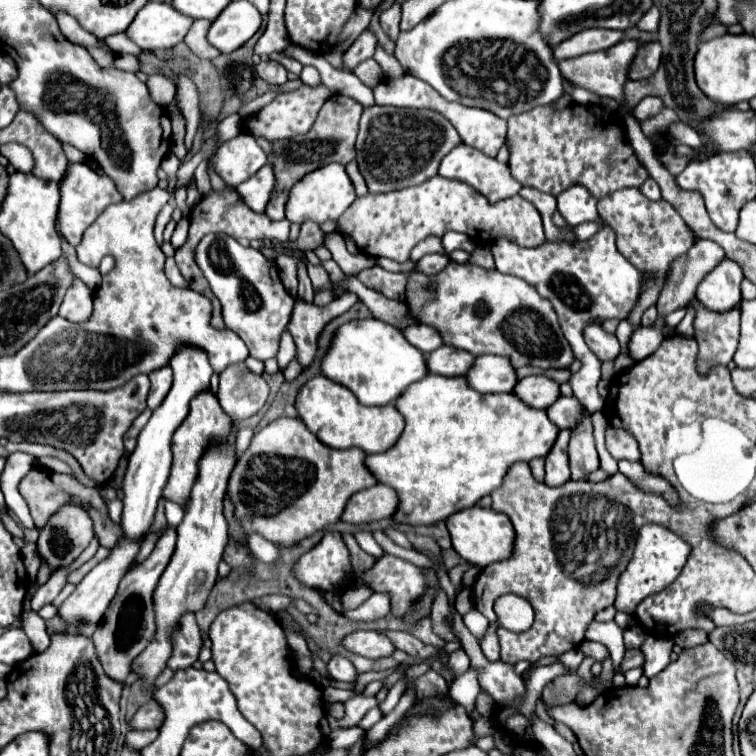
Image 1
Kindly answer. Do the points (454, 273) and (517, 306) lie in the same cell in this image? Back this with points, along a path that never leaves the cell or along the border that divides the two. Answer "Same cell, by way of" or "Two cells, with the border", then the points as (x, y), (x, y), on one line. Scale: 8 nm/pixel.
Same cell, by way of (485, 286)

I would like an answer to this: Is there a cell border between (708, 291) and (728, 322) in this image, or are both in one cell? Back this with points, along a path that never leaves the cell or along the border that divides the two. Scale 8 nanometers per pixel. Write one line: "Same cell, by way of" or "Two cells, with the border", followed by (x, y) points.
Two cells, with the border (694, 300), (701, 301), (701, 303), (705, 306), (705, 309), (707, 311), (712, 311), (714, 314), (729, 312), (732, 311), (734, 308), (739, 307)

